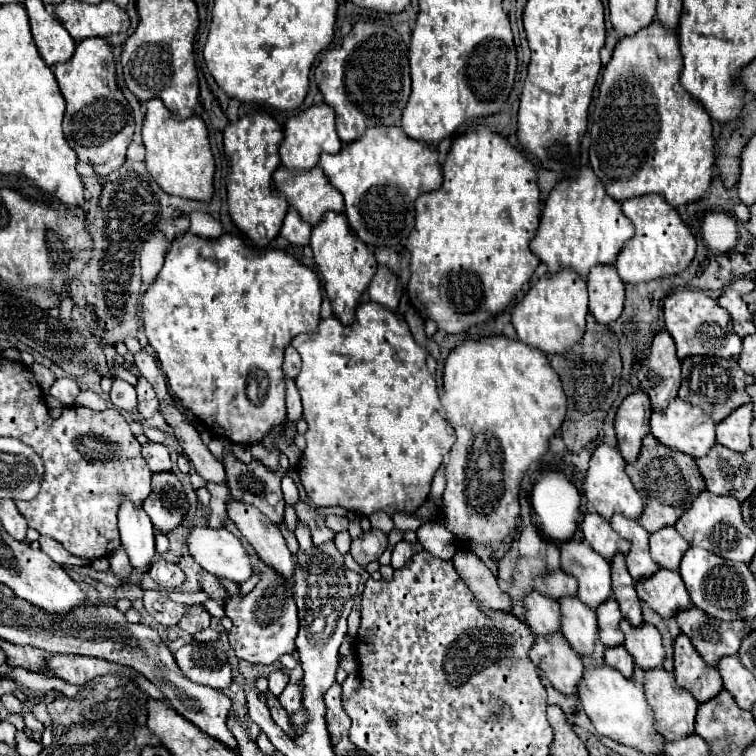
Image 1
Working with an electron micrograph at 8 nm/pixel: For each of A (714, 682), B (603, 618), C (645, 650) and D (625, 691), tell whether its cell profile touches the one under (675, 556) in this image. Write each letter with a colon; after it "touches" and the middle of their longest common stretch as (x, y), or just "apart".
A: apart
B: apart
C: apart
D: apart

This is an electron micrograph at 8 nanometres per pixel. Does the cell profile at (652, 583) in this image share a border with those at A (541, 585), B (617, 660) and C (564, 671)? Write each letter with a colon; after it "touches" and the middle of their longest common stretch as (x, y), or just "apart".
A: apart
B: apart
C: apart

